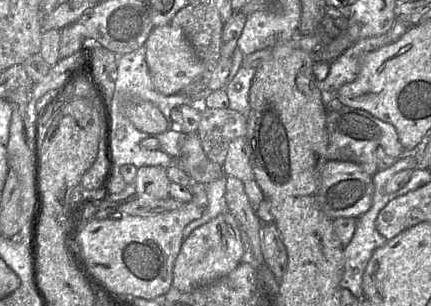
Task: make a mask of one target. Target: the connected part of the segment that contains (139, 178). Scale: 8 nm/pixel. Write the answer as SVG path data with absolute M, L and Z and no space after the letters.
M144 166L138 168L133 182L137 194L154 199L169 198L170 184L166 168L161 166Z

